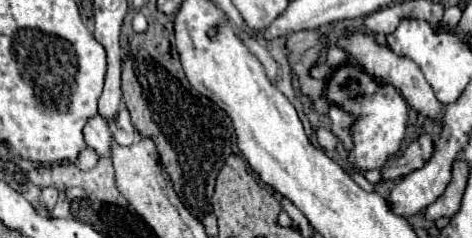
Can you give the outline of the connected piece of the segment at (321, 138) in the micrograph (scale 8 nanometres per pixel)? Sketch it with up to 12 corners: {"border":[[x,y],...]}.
{"border":[[321,126],[317,130],[317,142],[325,150],[337,146],[337,136]]}

